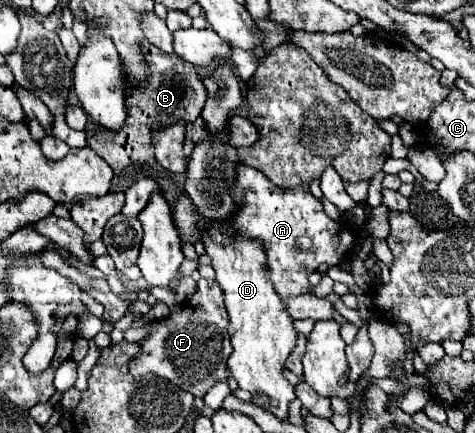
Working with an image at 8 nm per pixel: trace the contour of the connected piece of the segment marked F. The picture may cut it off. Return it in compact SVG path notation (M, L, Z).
M200 278L196 294L182 304L178 314L170 314L168 318L154 322L152 334L142 340L142 354L130 362L130 372L134 376L152 372L156 376L168 378L186 392L204 398L214 384L228 382L226 360L230 354L232 344L228 338L224 292L220 292L220 284L216 284L216 280Z

